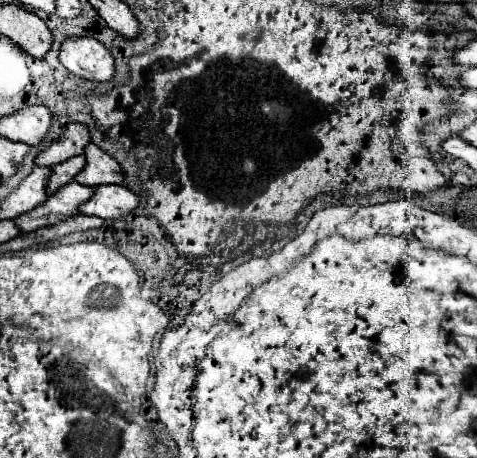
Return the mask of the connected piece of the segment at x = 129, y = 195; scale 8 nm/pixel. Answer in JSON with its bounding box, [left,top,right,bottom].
[79,184,138,220]

